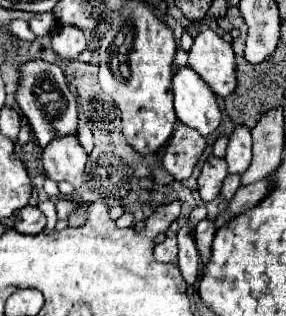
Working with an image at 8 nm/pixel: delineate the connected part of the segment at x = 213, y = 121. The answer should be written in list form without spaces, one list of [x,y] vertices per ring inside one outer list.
[[[190,67],[174,69],[172,89],[178,119],[202,135],[210,135],[222,117],[212,89]]]

